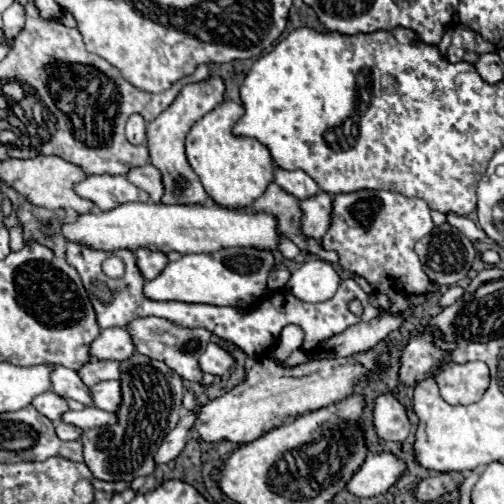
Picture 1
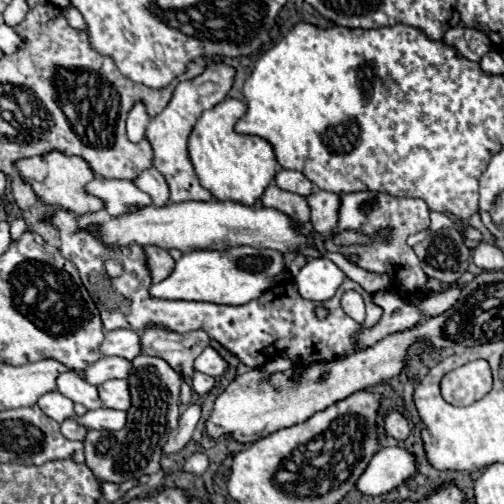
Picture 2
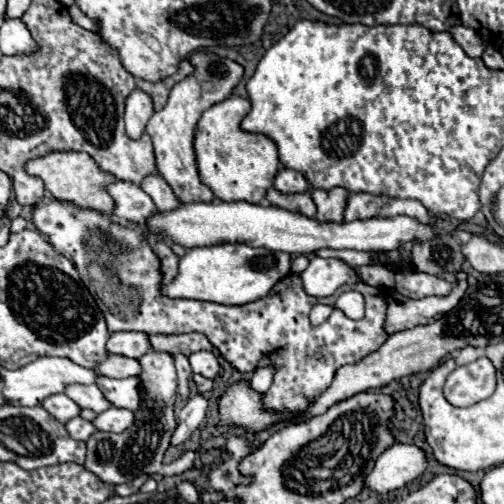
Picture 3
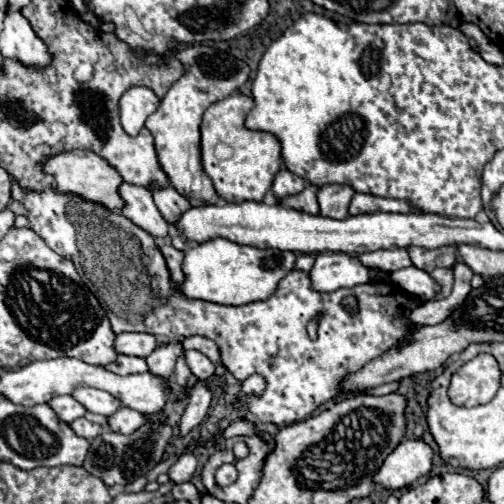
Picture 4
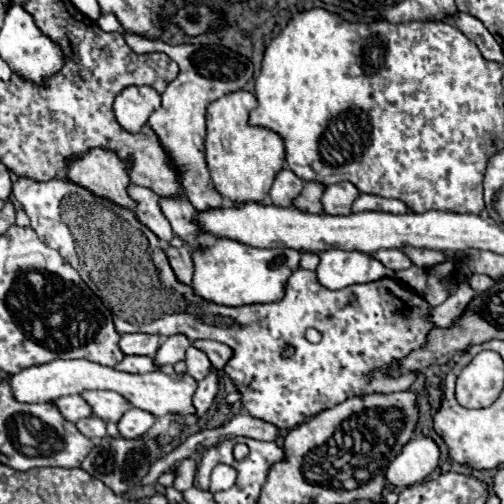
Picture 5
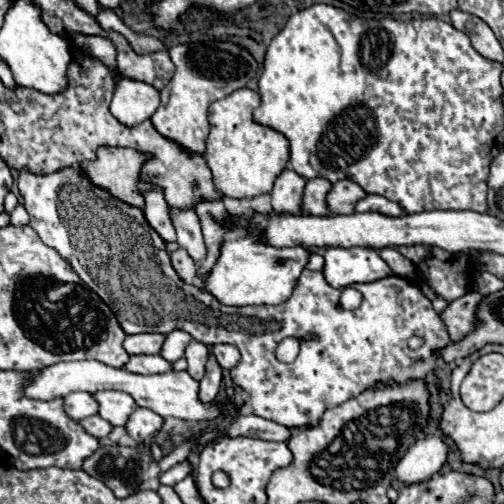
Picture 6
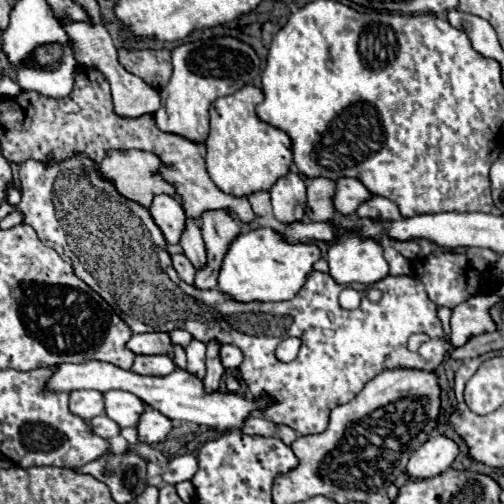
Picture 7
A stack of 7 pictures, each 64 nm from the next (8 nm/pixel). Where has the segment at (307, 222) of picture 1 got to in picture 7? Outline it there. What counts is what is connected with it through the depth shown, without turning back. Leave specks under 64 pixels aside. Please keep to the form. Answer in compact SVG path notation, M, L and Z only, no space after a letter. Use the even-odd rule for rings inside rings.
M340 178L336 182L336 194L334 194L334 208L336 212L350 216L356 212L356 208L368 200L372 194L364 188L364 184L360 184L360 180L356 178Z

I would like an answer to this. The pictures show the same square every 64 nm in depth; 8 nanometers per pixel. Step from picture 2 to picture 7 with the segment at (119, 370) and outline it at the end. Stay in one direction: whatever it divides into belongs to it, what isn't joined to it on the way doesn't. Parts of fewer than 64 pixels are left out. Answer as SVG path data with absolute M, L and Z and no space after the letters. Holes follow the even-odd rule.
M136 356L132 364L132 372L146 376L166 376L174 370L176 366L168 356Z

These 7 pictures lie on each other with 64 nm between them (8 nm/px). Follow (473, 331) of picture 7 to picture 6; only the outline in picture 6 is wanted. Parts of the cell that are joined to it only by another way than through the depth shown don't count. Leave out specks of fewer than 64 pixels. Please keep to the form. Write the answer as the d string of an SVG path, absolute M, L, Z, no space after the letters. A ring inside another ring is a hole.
M470 290L464 296L452 300L442 312L440 312L440 320L444 322L444 326L448 328L448 334L452 340L460 340L464 338L468 332L472 332L472 324L476 324L476 304L482 300L484 296Z

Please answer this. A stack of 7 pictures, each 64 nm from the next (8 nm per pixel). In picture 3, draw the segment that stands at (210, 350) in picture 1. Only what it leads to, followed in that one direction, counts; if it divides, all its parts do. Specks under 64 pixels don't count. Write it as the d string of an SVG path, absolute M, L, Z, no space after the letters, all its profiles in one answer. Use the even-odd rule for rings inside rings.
M202 350L202 352L194 352L192 356L188 356L190 360L190 366L194 372L206 376L206 378L216 378L222 370L218 358L214 352L208 352L208 350Z

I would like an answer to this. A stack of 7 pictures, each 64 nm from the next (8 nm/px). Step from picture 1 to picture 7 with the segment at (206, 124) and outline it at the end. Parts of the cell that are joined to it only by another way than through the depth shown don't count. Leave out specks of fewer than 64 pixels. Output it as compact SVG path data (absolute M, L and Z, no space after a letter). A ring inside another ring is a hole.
M244 86L230 96L218 98L210 108L210 134L206 140L206 166L212 182L230 196L250 196L270 190L292 168L292 142L286 132L262 122L254 108L264 100L260 88Z

